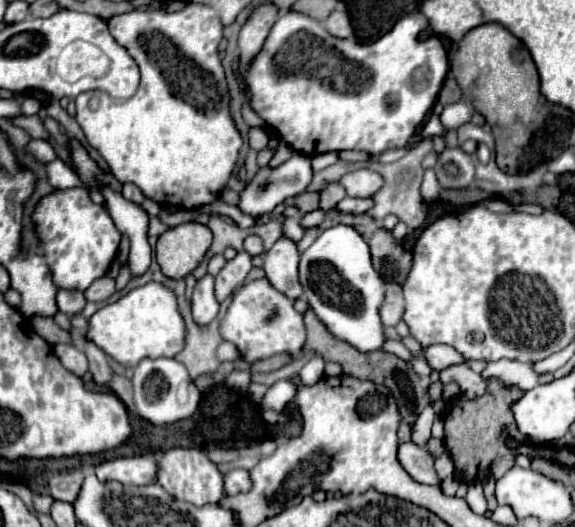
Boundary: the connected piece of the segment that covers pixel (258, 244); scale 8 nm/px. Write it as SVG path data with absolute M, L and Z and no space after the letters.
M248 235L244 241L244 251L250 255L260 255L262 253L262 239L258 235Z

